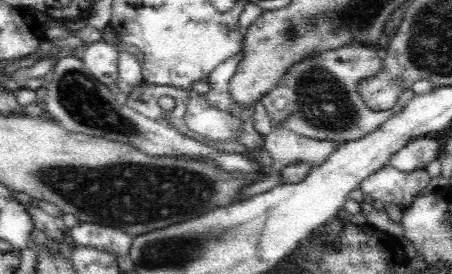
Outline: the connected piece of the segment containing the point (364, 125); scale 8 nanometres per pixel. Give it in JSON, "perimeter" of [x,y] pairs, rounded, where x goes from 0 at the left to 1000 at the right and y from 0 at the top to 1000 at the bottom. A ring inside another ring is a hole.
{"perimeter":[[[772,150],[750,179],[706,186],[650,230],[635,248],[617,303],[575,361],[600,453],[639,464],[668,500],[750,522],[788,511],[832,478],[900,394],[900,376],[878,376],[867,398],[827,405],[808,380],[794,303],[834,274],[845,248],[845,215],[834,201],[838,193],[816,168]]]}

